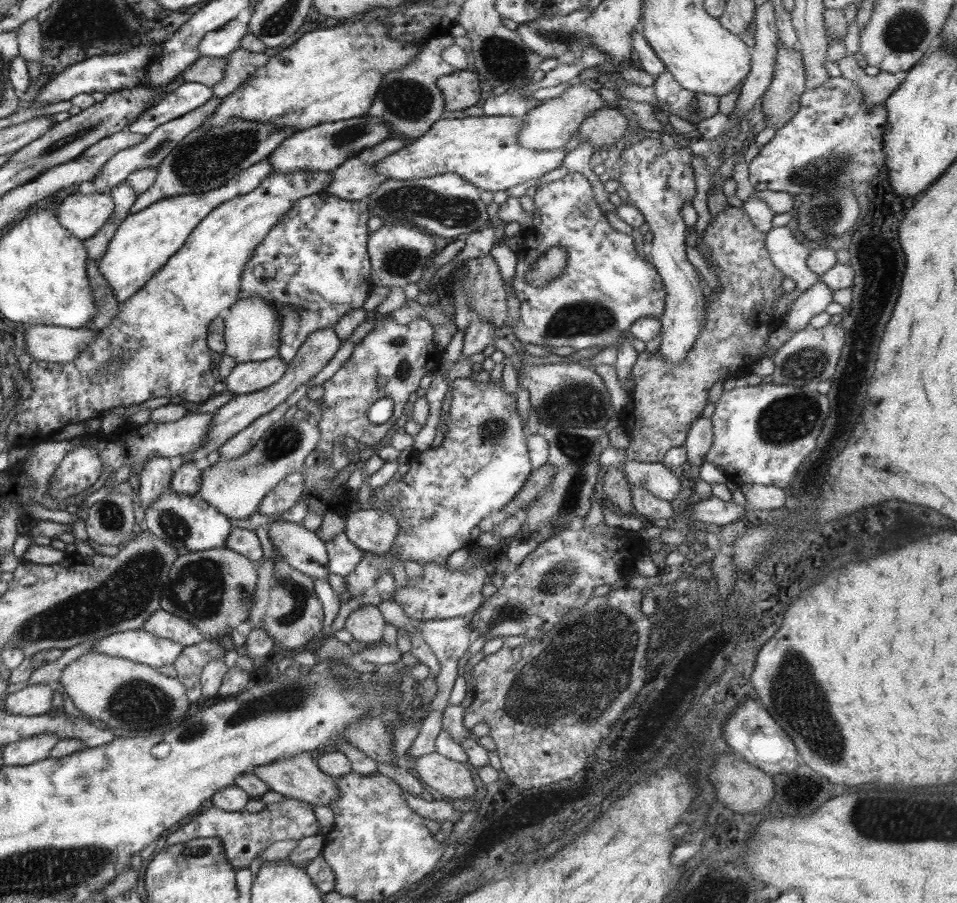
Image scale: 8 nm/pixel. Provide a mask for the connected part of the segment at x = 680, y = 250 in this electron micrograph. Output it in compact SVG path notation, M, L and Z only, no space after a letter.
M658 136L652 140L625 148L620 155L623 162L619 183L628 193L633 205L650 227L652 247L648 259L661 276L666 291L665 307L659 318L662 343L661 355L667 363L678 364L692 348L702 326L704 326L705 298L700 287L698 271L687 259L687 227L680 216L684 202L694 201L697 194L694 171L690 166L692 154L687 146L678 146L666 153Z

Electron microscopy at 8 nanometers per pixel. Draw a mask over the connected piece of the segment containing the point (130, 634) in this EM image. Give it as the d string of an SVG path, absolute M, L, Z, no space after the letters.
M143 628L127 630L99 639L92 648L100 654L128 659L159 669L178 661L184 647Z

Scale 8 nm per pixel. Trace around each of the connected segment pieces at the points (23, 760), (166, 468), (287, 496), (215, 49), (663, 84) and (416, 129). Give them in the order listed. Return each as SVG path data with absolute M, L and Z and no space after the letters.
M44 733L4 746L2 751L4 766L24 766L47 759L50 750L54 749L59 740L52 733Z
M154 457L140 474L138 493L142 508L146 508L171 486L172 468L169 458Z
M302 472L286 476L270 489L259 506L260 514L272 518L273 521L281 520L281 514L292 508L306 490L306 477Z
M231 20L222 28L205 33L199 44L199 56L226 57L241 47L242 37L248 33L248 23Z
M664 69L653 84L657 98L657 110L676 114L697 126L705 118L711 118L718 110L719 96L692 92L682 88L673 74Z
M446 34L442 37L432 37L421 45L417 55L406 66L385 74L379 86L378 96L375 97L369 114L371 117L384 119L391 127L394 137L416 139L426 134L430 127L447 113L442 91L435 83L440 76L449 75L458 68L442 59L442 52L454 44L454 37Z

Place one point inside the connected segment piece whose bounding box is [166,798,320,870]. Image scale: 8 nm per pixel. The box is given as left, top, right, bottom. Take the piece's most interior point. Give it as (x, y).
(244, 834)

